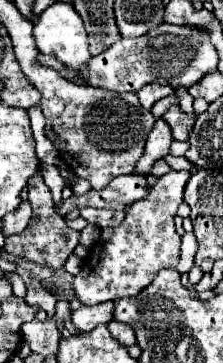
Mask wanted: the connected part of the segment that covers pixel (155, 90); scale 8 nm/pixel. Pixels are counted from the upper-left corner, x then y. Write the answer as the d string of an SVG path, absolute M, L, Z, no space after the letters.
M148 83L146 87L142 87L138 91L138 99L140 99L140 105L144 109L152 109L152 105L156 101L160 101L162 97L168 97L168 95L174 95L174 89L166 87L166 85L160 85L160 83Z

